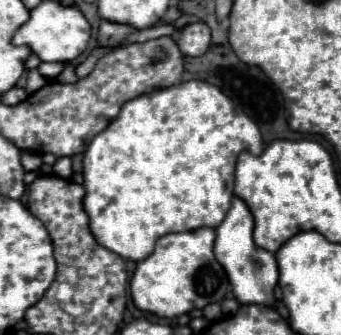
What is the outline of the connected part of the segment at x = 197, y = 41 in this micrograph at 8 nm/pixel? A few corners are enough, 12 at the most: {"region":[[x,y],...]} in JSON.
{"region":[[190,23],[180,31],[184,55],[204,55],[210,47],[210,27]]}

